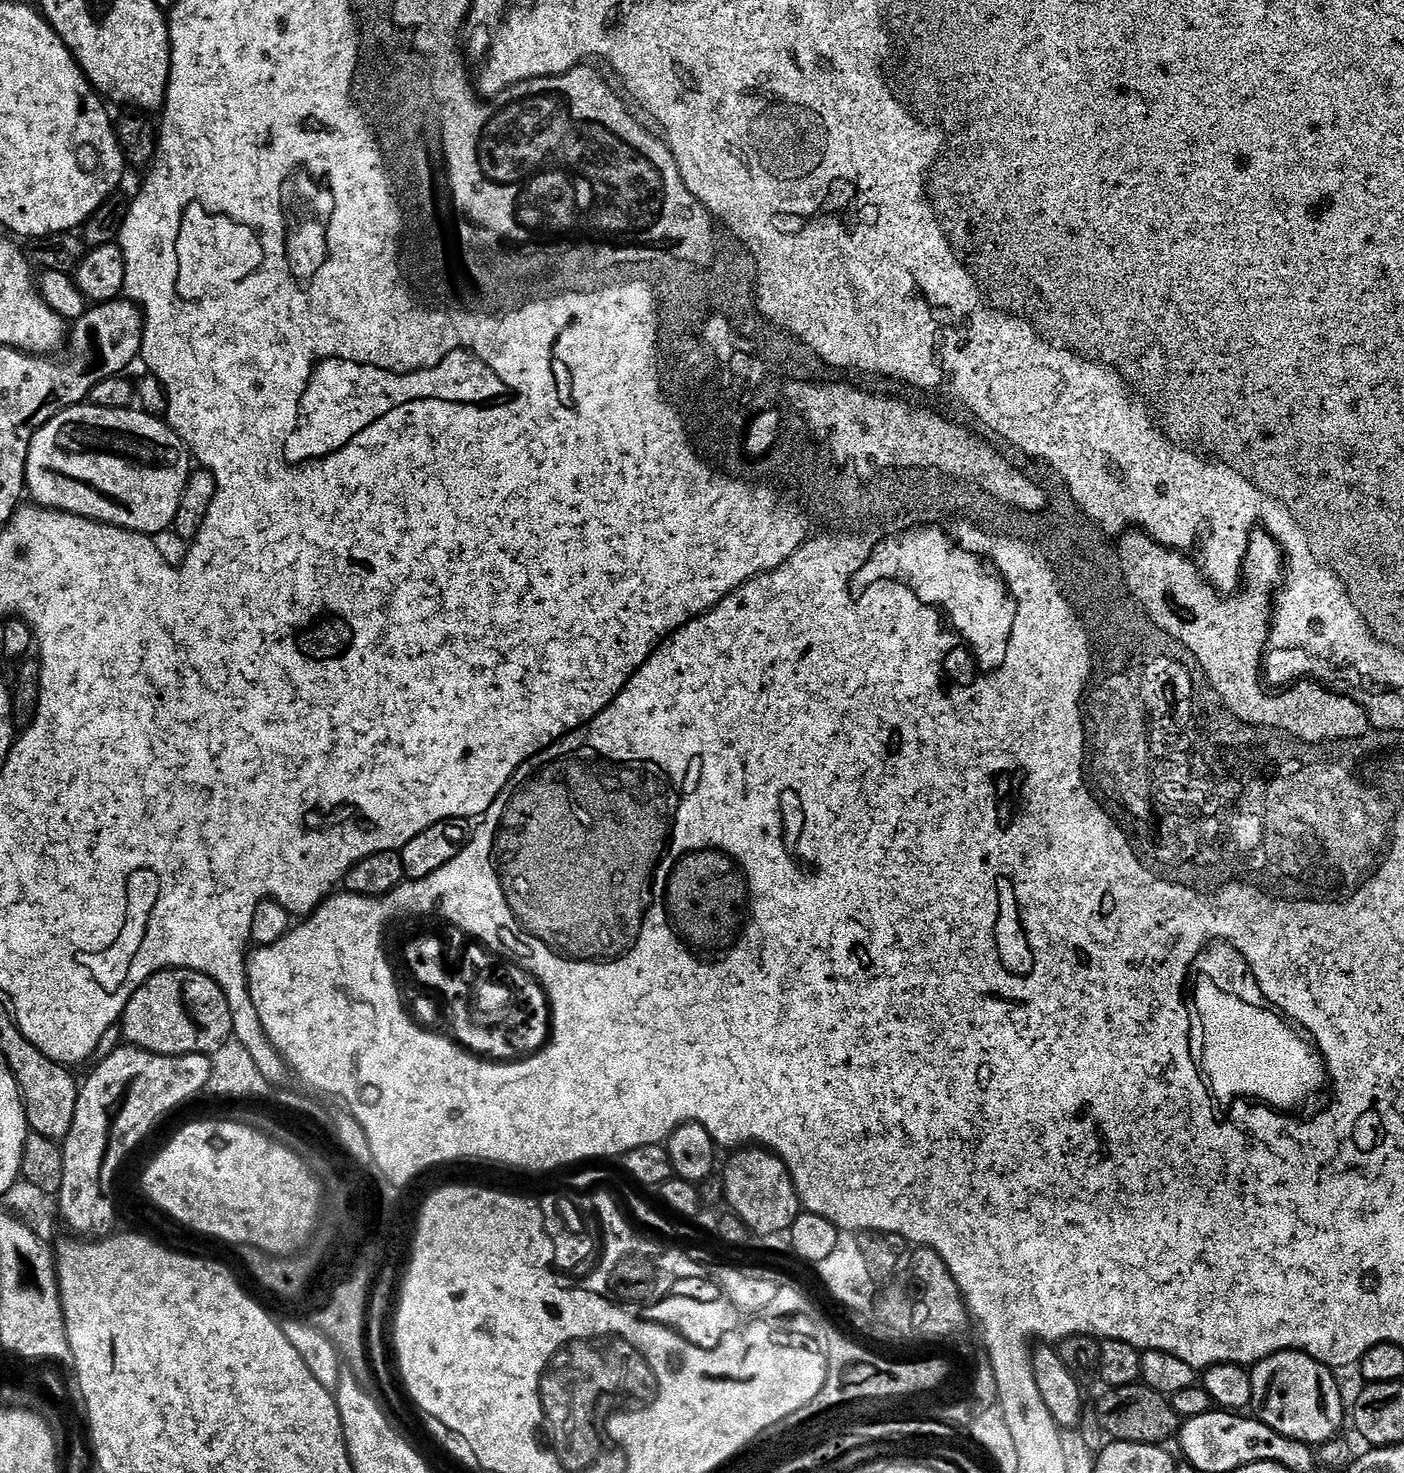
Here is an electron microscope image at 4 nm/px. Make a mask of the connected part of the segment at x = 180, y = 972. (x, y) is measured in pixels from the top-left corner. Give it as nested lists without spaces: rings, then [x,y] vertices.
[[[165,968],[136,989],[122,1017],[122,1036],[129,1045],[155,1055],[211,1054],[232,1036],[226,994],[207,976],[189,968]]]

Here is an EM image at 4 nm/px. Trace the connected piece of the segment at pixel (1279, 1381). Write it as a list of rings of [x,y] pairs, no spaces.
[[[1280,1351],[1259,1360],[1251,1367],[1252,1403],[1251,1409],[1256,1410],[1256,1418],[1264,1425],[1270,1426],[1280,1436],[1288,1437],[1309,1446],[1319,1446],[1331,1442],[1341,1433],[1342,1422],[1346,1420],[1346,1402],[1336,1396],[1334,1383],[1326,1383],[1322,1378],[1323,1365],[1300,1351]]]

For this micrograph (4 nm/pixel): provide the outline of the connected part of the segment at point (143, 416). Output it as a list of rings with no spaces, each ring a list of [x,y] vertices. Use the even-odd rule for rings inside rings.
[[[85,402],[83,404],[75,404],[72,408],[63,408],[56,415],[48,417],[48,421],[44,424],[39,425],[36,431],[33,432],[31,440],[28,442],[28,461],[26,462],[26,470],[24,471],[24,483],[26,485],[27,495],[33,496],[35,503],[41,508],[57,508],[60,512],[69,512],[75,516],[85,516],[88,520],[98,520],[101,524],[112,524],[116,528],[128,528],[131,532],[143,532],[145,536],[152,538],[157,534],[164,534],[160,532],[168,532],[172,527],[174,518],[176,517],[176,511],[178,510],[178,502],[180,501],[180,491],[184,488],[185,479],[190,471],[189,465],[184,465],[184,456],[186,457],[185,449],[182,447],[182,441],[171,428],[168,427],[167,423],[159,415],[152,415],[143,410],[137,410],[135,407],[130,408],[99,408],[96,404],[91,402]]]

